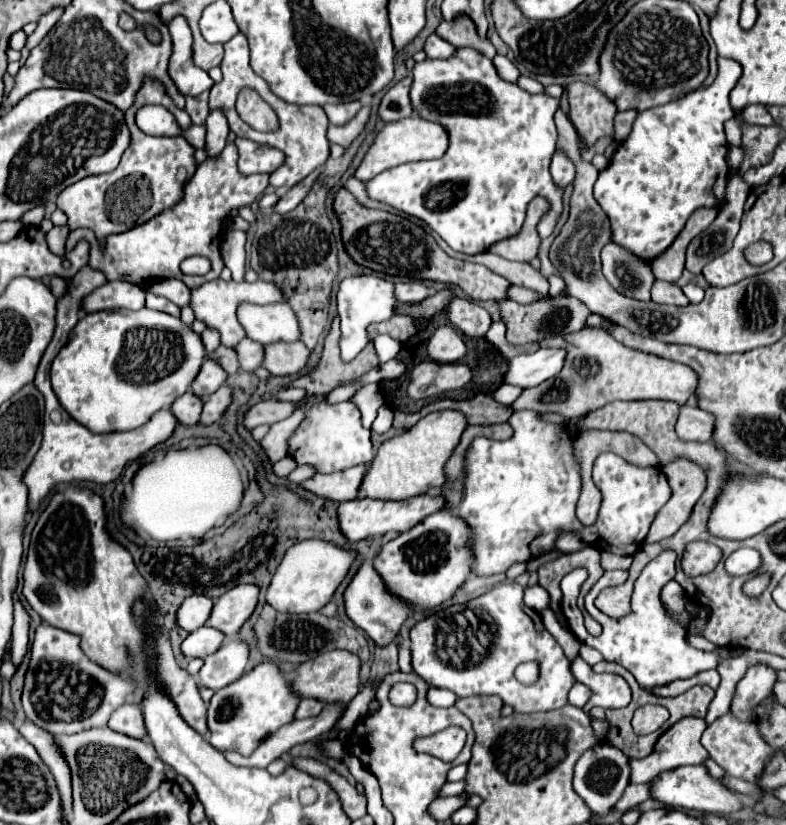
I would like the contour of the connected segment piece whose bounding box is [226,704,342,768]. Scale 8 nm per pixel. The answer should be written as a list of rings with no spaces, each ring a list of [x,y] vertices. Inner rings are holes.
[[[326,704],[320,716],[306,718],[306,720],[294,720],[270,736],[266,736],[260,746],[250,754],[250,756],[240,756],[236,752],[228,752],[226,760],[232,762],[234,766],[252,766],[252,768],[266,768],[272,760],[280,758],[284,752],[288,752],[292,746],[312,740],[318,734],[328,732],[336,720],[342,716],[342,706],[340,704]]]

